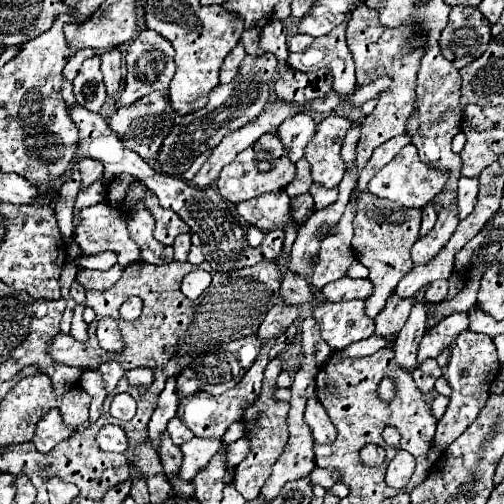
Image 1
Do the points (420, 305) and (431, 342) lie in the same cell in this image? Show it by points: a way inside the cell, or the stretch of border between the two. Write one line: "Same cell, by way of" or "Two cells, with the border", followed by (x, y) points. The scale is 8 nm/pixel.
Two cells, with the border (415, 368), (417, 363), (419, 344), (422, 340), (422, 337), (424, 337), (424, 335), (427, 333), (428, 329)

